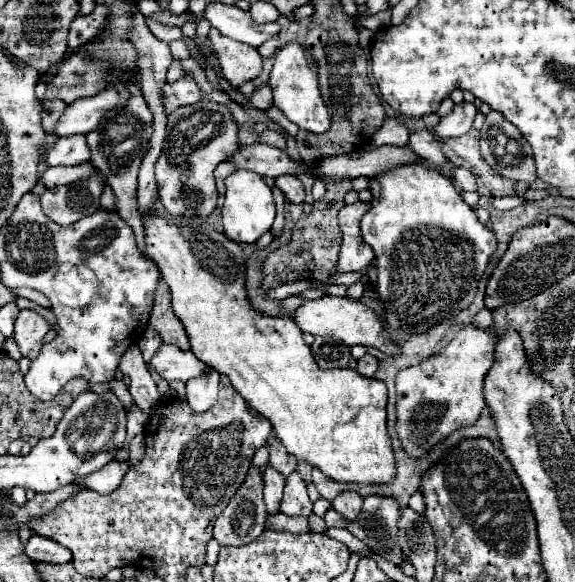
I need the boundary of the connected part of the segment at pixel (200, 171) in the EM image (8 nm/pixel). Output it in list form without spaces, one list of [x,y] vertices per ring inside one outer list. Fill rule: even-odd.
[[[199,100],[197,104],[185,106],[181,110],[175,110],[169,120],[167,120],[167,138],[165,138],[165,146],[161,150],[161,156],[155,164],[155,180],[157,180],[157,188],[159,188],[159,198],[165,206],[165,210],[169,214],[177,214],[177,216],[209,216],[215,206],[217,206],[217,186],[215,186],[215,168],[223,162],[229,160],[237,150],[239,150],[239,126],[233,120],[231,112],[211,100]]]

